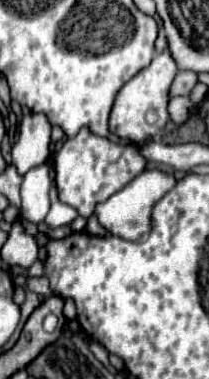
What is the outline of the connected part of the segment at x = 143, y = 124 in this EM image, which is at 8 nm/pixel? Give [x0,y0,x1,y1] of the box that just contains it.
[110,49,176,143]

